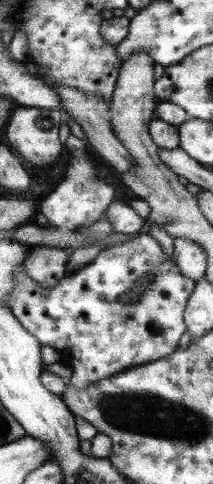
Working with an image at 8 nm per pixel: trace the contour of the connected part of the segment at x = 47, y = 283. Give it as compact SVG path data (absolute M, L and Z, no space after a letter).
M33 247L24 263L25 272L42 287L56 287L65 277L70 253L60 248Z

